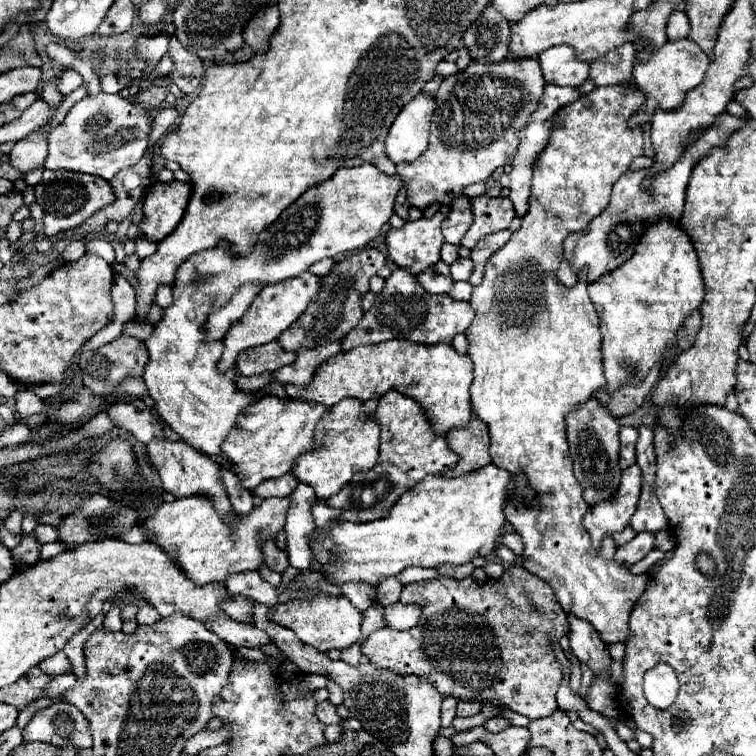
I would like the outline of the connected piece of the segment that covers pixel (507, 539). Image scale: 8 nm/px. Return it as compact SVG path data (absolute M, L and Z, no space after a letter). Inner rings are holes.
M511 531L511 533L503 533L503 535L499 537L499 543L505 545L505 547L509 547L515 555L521 555L521 551L523 551L521 537L519 537L515 531Z

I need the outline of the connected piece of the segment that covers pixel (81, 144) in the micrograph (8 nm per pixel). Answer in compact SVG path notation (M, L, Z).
M99 93L85 97L67 113L65 121L49 133L47 169L79 171L111 181L119 171L133 167L143 157L151 127L149 111L121 95Z

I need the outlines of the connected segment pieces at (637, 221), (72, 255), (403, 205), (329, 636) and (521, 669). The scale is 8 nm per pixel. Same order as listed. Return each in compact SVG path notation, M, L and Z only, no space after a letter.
M729 113L719 117L715 127L709 127L685 151L685 155L669 171L653 175L651 193L645 193L641 189L643 177L649 175L649 169L623 173L623 177L619 177L619 181L613 185L613 195L611 195L611 201L609 201L607 209L599 217L595 217L587 225L587 229L583 229L579 233L571 233L565 239L565 243L563 243L563 259L561 259L561 265L557 269L559 281L565 283L565 287L573 287L577 283L577 279L579 279L581 269L585 267L587 269L587 281L595 283L603 275L615 271L619 265L623 265L627 259L631 259L631 255L635 251L635 245L639 243L639 237L643 235L647 225L651 225L657 217L669 215L673 221L679 221L679 217L683 213L683 205L685 205L685 187L689 183L689 175L691 175L691 169L695 167L695 161L699 161L699 157L705 157L709 149L723 145L727 141L727 137L735 129L739 129L739 127L743 127L747 123L747 119L749 117L739 119L739 117L733 117Z
M71 241L71 243L65 247L65 251L61 253L61 259L63 259L63 261L75 261L75 259L79 259L83 253L85 253L85 243L83 243L83 241Z
M401 189L401 191L397 193L397 201L395 201L395 213L397 213L401 219L405 219L405 221L407 221L409 209L411 209L411 205L407 205L407 199L405 199L405 189Z
M303 571L297 575L299 581L303 581L305 585L311 585L311 597L307 599L295 599L277 607L269 609L269 619L275 621L281 627L293 629L297 633L297 637L307 643L313 645L317 651L329 651L329 649L347 649L351 647L359 635L361 635L361 619L363 613L351 605L351 601L347 597L335 597L335 595L327 595L319 589L319 581L321 581L321 573L319 571Z
M509 565L501 579L487 577L485 581L477 581L475 577L465 577L457 581L437 577L431 581L411 583L403 587L399 601L421 607L421 617L415 625L415 633L385 627L369 635L361 651L377 669L387 669L401 677L417 675L427 679L443 695L461 701L505 705L529 719L541 719L557 711L555 693L561 685L563 671L555 659L553 645L559 643L561 637L569 635L569 619L545 581L527 573L521 565Z

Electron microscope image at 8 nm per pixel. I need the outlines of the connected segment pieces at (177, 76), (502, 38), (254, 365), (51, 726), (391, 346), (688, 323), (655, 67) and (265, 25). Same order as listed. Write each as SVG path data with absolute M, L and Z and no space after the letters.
M171 35L169 41L169 57L173 59L173 69L169 73L169 79L185 93L185 95L193 95L205 75L205 63L193 55L191 51L187 51L177 37Z
M489 3L463 33L463 45L477 63L501 63L509 59L509 37L511 21L507 21L499 11L495 11L495 5Z
M271 341L261 347L245 349L237 357L237 369L241 375L251 377L251 375L261 375L265 371L277 371L285 365L293 365L293 361L295 361L293 353L283 351L277 341Z
M57 703L47 709L39 709L23 729L23 741L41 741L57 747L71 743L81 749L91 747L93 743L89 721L69 703Z
M385 341L369 347L355 347L347 353L339 353L331 357L319 373L315 373L315 381L307 385L307 389L295 389L295 385L285 385L289 399L321 403L325 407L333 407L345 397L367 401L375 395L385 395L395 389L405 397L415 399L427 419L431 421L431 429L437 435L447 435L451 429L465 427L471 419L471 401L469 387L473 381L473 365L467 355L457 353L449 345L415 345L409 341Z
M695 309L679 329L679 339L677 339L679 351L685 351L695 343L695 335L699 331L699 325L701 325L701 313Z
M691 39L667 41L665 45L661 45L657 49L651 47L651 51L639 51L635 55L633 81L647 97L647 101L645 101L647 111L635 113L628 121L629 128L651 121L655 109L665 109L665 111L679 109L683 99L685 99L685 95L687 95L687 91L697 87L703 81L703 75L705 75L707 67L709 67L709 57Z
M271 5L263 9L263 13L257 13L255 19L247 23L247 29L243 33L245 43L255 53L261 53L263 49L267 49L267 41L277 31L277 27L279 27L279 9L277 5Z

